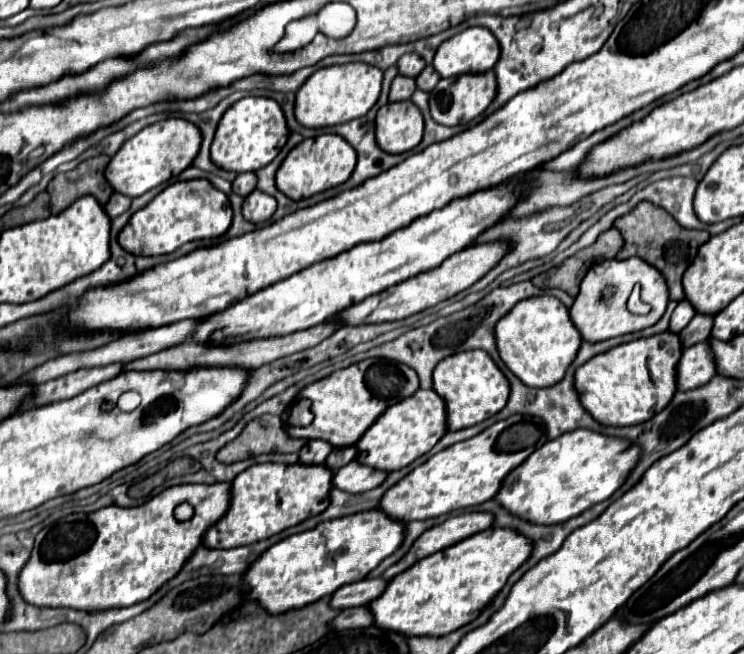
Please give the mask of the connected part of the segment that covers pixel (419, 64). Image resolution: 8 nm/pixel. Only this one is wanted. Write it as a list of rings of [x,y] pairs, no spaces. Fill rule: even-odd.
[[[408,53],[408,55],[404,55],[404,57],[398,59],[396,67],[398,67],[398,71],[400,71],[402,75],[406,75],[406,77],[416,77],[416,75],[426,67],[426,63],[424,63],[422,57],[418,57],[416,53]]]

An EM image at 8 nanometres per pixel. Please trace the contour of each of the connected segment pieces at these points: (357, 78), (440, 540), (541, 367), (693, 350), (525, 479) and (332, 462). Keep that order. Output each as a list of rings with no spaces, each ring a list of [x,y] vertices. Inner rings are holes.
[[[346,63],[318,69],[312,73],[306,83],[296,91],[294,115],[302,127],[330,127],[364,117],[372,105],[378,101],[382,85],[382,71],[368,63]]]
[[[464,513],[456,517],[448,517],[444,523],[434,525],[426,529],[410,547],[410,551],[392,567],[388,567],[380,577],[390,581],[390,577],[396,577],[402,569],[408,569],[414,565],[414,561],[420,561],[422,557],[428,557],[430,553],[436,553],[438,549],[444,549],[446,545],[454,545],[454,541],[462,541],[462,537],[468,537],[470,533],[478,533],[482,529],[490,529],[490,513]]]
[[[552,295],[528,297],[518,301],[494,329],[496,349],[506,367],[528,387],[550,387],[558,383],[582,343],[580,333],[570,321],[568,309]]]
[[[708,341],[686,347],[676,365],[676,389],[678,391],[696,389],[698,385],[710,381],[710,377],[714,375],[716,367],[714,367],[714,357],[710,357]]]
[[[574,429],[570,433],[562,433],[552,441],[546,441],[524,463],[512,469],[502,481],[498,495],[494,495],[494,501],[500,503],[510,515],[532,521],[534,525],[556,525],[608,499],[622,485],[622,477],[630,473],[634,461],[638,461],[638,449],[634,449],[630,441],[618,441],[616,437],[606,437],[590,429]]]
[[[346,447],[346,449],[332,449],[332,453],[326,457],[326,467],[328,469],[332,469],[332,471],[336,471],[336,469],[340,469],[342,465],[346,465],[346,463],[350,463],[354,459],[354,447]]]

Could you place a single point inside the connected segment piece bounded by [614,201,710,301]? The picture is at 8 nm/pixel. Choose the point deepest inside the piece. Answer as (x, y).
(649, 232)

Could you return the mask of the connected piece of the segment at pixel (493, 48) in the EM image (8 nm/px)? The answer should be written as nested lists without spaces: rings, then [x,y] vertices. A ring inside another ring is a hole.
[[[468,27],[440,43],[432,65],[440,77],[456,77],[462,73],[490,71],[498,57],[500,45],[496,37],[488,29]]]

